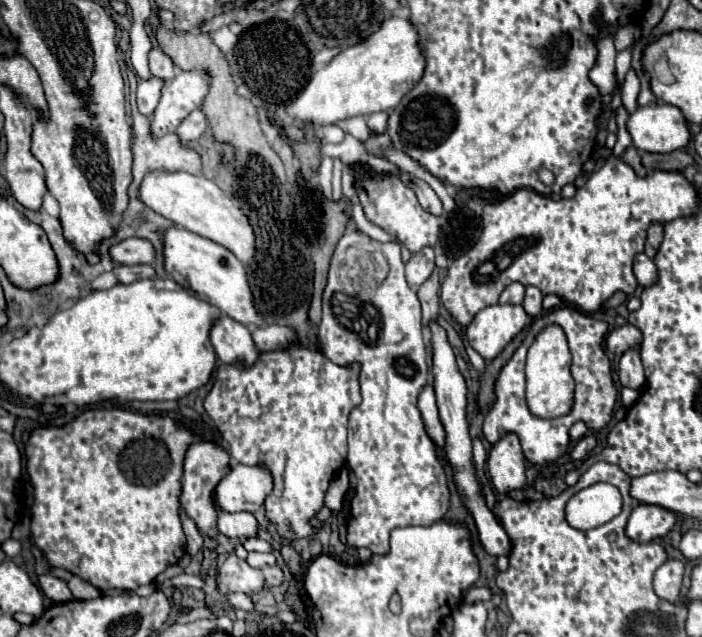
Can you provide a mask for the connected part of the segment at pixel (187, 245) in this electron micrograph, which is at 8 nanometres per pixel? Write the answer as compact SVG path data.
M169 228L163 236L163 242L165 268L171 278L175 278L179 284L189 286L201 300L217 306L223 314L231 316L233 320L245 326L263 326L265 316L261 316L261 312L257 312L257 306L253 304L253 292L247 282L245 268L227 248L183 228Z

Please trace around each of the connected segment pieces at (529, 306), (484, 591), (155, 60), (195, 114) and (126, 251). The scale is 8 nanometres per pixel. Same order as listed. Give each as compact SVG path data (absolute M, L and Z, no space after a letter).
M527 286L527 290L525 290L525 300L523 300L523 308L525 308L525 312L527 312L531 318L543 314L541 302L543 302L541 290L539 290L539 288L533 288L533 286Z
M485 586L485 588L469 588L467 592L465 592L465 604L477 604L477 602L489 602L492 597L492 592Z
M159 46L151 48L149 52L149 70L153 76L165 78L165 80L173 80L173 76L177 74L173 60L169 60L169 56L165 56L165 52L161 52Z
M201 108L193 110L177 128L177 134L181 138L181 142L193 142L197 140L203 132L207 130L207 120L205 114L201 112Z
M129 238L113 246L111 256L119 264L151 264L155 262L155 248L149 240Z

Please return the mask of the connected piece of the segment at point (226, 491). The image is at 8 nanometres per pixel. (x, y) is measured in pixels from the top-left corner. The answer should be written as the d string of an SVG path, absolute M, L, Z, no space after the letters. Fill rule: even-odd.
M237 464L231 472L219 482L215 490L215 504L223 512L257 512L265 496L273 490L273 476L269 476L269 468L263 464L245 466Z

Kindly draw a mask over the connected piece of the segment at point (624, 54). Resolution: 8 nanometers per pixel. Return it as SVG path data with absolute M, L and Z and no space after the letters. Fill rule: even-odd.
M627 48L619 53L617 53L615 66L617 83L619 87L622 87L625 81L626 74L631 67L632 60L632 49Z

